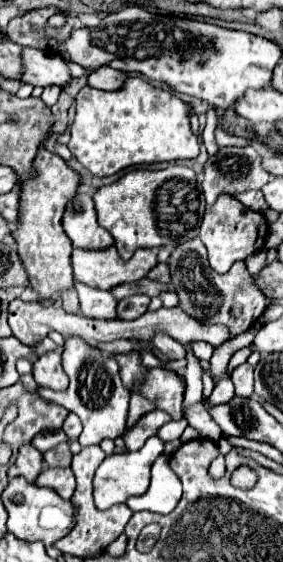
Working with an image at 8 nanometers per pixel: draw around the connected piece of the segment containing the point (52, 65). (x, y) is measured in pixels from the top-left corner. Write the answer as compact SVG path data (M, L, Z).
M24 48L22 62L26 68L22 80L26 84L42 86L42 88L60 86L64 90L72 80L66 62L56 54L50 56L48 52L42 52L38 48Z

